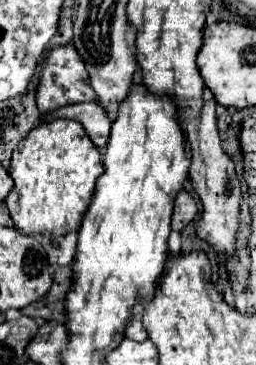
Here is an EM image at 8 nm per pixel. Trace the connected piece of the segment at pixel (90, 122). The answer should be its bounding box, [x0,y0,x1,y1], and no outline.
[41,103,111,149]

